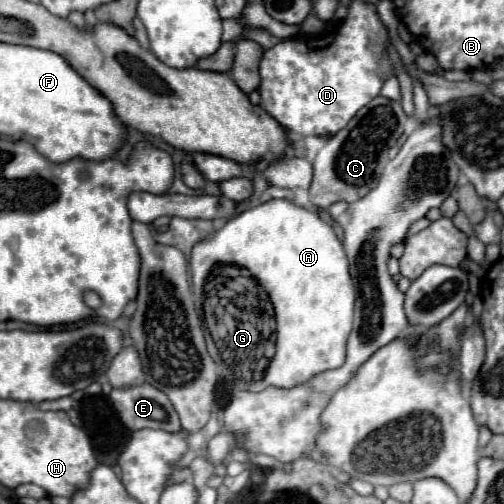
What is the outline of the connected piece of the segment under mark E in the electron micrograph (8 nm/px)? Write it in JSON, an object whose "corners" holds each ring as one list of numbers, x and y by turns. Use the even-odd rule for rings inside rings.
{"corners":[[148,383,130,387,126,391,112,389,110,401,120,415,120,421,136,431,136,429,162,429,168,433,178,433,180,419,174,411,166,393,150,387]]}

